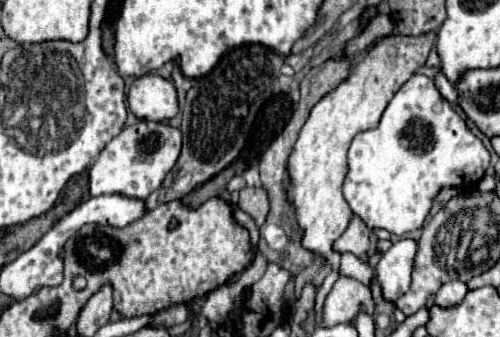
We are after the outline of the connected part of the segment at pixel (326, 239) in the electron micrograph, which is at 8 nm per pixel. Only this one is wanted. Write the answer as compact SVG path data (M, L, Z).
M436 31L416 37L388 35L376 39L374 47L358 65L354 65L350 75L314 105L300 131L288 163L292 179L290 197L298 211L298 225L304 229L302 245L316 255L324 255L332 269L338 269L340 265L340 255L332 251L332 243L346 231L352 219L352 211L342 195L342 185L348 175L348 147L358 133L378 125L386 103L394 97L398 87L426 63L434 41Z

